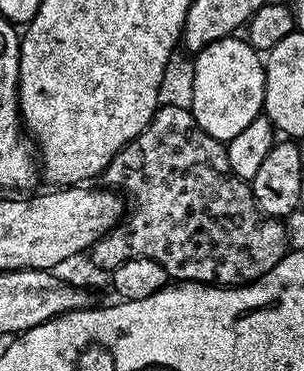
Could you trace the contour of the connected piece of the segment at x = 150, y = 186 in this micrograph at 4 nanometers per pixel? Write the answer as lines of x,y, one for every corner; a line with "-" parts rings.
159,104
158,110
154,112
154,117
148,123
148,127
144,127
144,131
140,131
140,135
136,135
136,139
129,141
114,156
112,163
108,163
104,180
106,180
105,184
107,186
121,191
127,198
129,198
128,196
134,197
134,210
131,213
129,210
125,214
124,219
119,221
113,229
108,230
88,251
88,258
90,257
91,263
96,268
103,269
106,275
113,274
114,269
120,267
120,263
128,263
128,259
144,259
147,257
156,263
160,263
160,267
164,267
167,278
173,279
175,282
197,283
215,287
237,287
254,281
257,277
262,277
268,271
272,271
272,267
276,267
276,263
280,263
280,259
288,251
288,230
285,224
279,218
266,217
258,210
254,193
250,190
250,182
240,179
232,171
232,167
226,158
225,144
216,139
212,139
212,135
204,132
200,127
200,123
196,123
194,114
190,112
185,104

